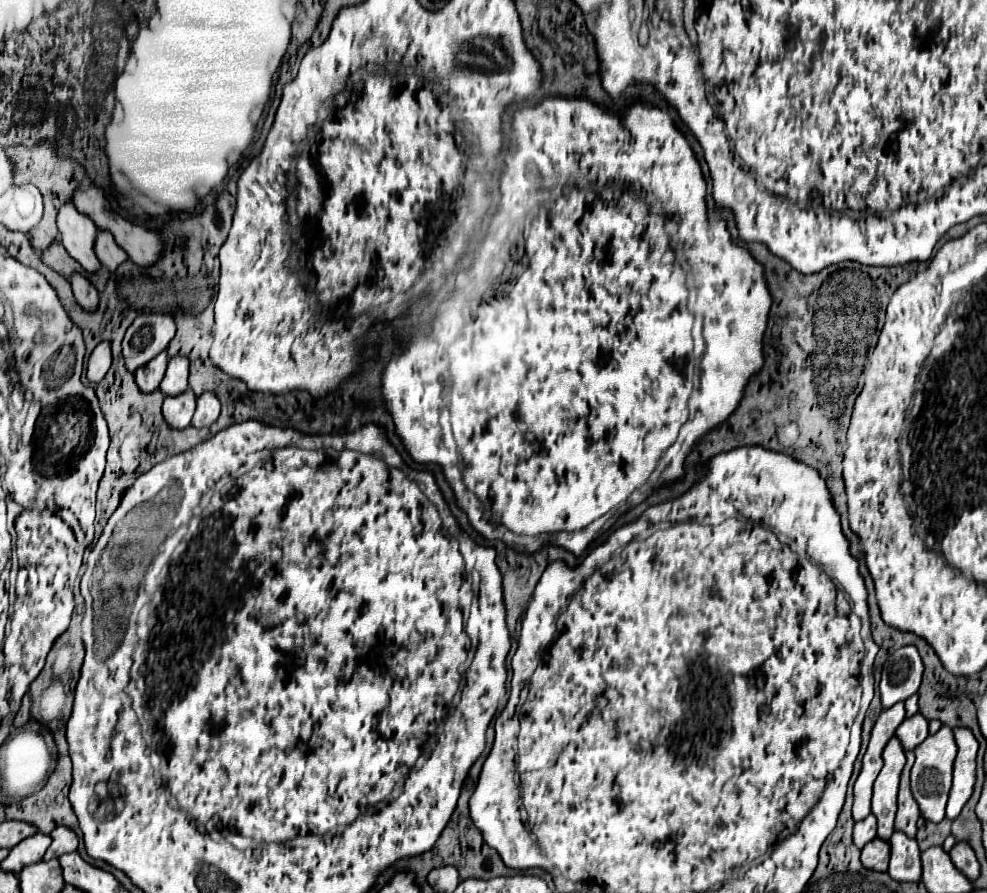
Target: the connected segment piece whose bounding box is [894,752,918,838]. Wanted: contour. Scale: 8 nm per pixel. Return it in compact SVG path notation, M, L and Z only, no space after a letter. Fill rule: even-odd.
M906 752L906 766L900 778L900 792L898 792L898 812L894 818L894 828L902 830L910 838L916 836L916 822L918 822L918 804L910 792L910 768L914 764L914 752Z

